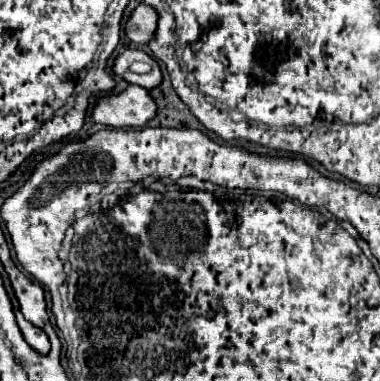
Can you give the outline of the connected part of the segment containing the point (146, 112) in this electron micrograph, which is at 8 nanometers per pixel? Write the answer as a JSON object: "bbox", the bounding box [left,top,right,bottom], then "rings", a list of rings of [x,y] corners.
{"bbox":[92,85,158,127],"rings":[[[128,85],[126,91],[118,95],[102,97],[92,117],[96,123],[102,123],[106,127],[144,127],[150,119],[154,119],[158,113],[158,105],[152,99],[152,95],[140,87],[140,85]]]}

